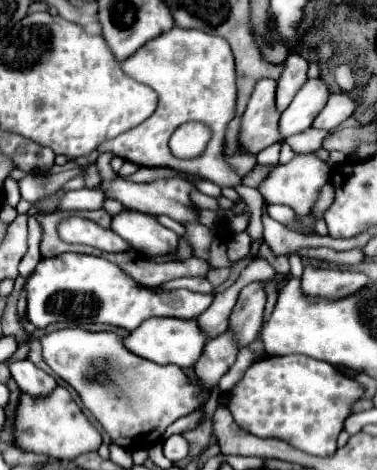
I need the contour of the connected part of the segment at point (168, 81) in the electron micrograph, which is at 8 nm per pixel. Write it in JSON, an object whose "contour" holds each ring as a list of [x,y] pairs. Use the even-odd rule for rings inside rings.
{"contour":[[[172,27],[164,35],[150,39],[132,57],[122,61],[122,71],[138,83],[152,87],[158,93],[158,107],[144,123],[124,131],[114,139],[100,143],[98,153],[112,153],[142,167],[170,167],[184,173],[194,173],[210,179],[220,187],[240,183],[240,177],[222,159],[224,131],[234,117],[236,105],[234,57],[226,39],[208,35],[198,29]],[[188,121],[206,123],[212,131],[212,137],[202,155],[194,159],[178,159],[172,155],[168,141],[176,127]]]}

